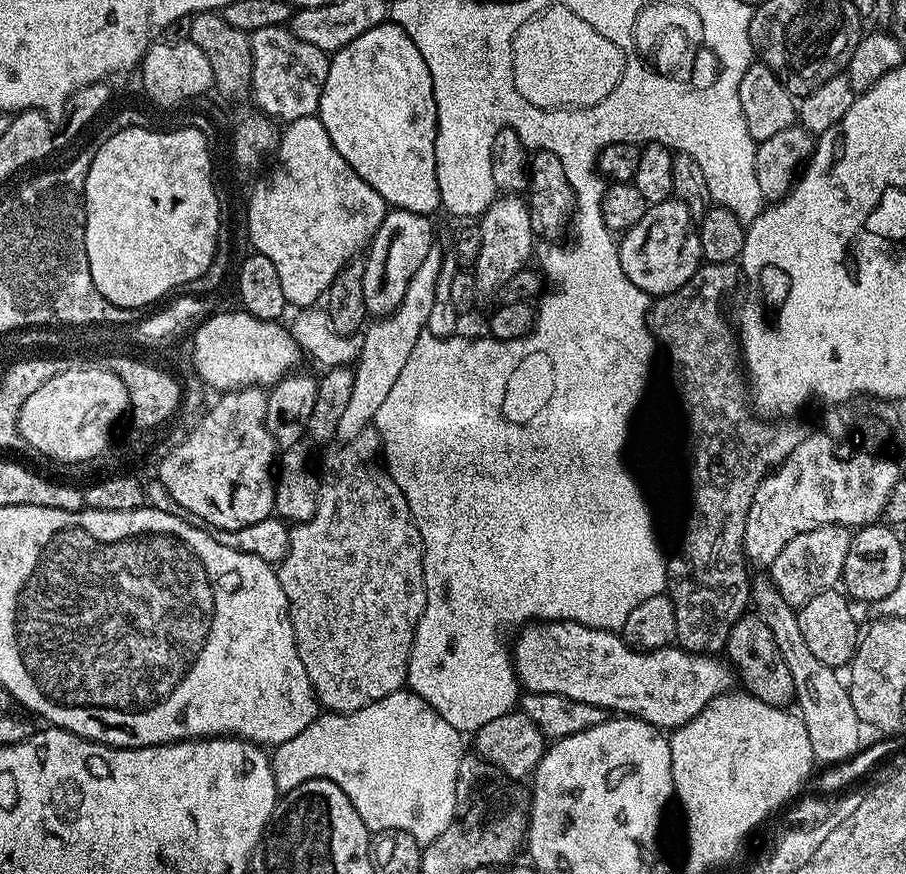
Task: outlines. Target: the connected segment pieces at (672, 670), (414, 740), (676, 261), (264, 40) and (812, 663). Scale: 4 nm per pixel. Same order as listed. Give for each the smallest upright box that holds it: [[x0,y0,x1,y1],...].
[[510,620,734,730],[271,690,462,845],[618,198,702,298],[250,24,329,122],[750,575,862,765]]

